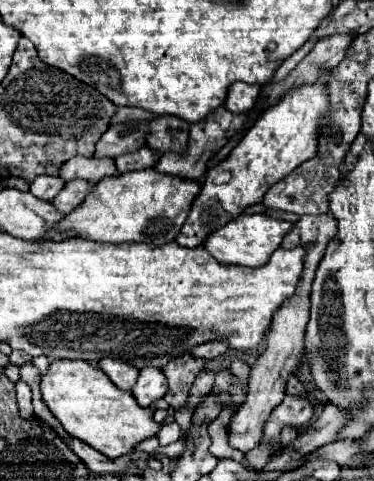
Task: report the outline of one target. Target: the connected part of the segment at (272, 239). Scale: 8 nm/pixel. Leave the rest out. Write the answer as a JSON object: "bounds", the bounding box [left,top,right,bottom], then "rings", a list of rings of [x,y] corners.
{"bounds":[205,215,293,267],"rings":[[[239,215],[239,219],[227,223],[225,227],[217,229],[213,235],[207,237],[205,249],[221,263],[245,265],[245,267],[261,267],[267,263],[269,255],[281,245],[283,237],[293,229],[293,223],[281,221],[269,215]]]}

